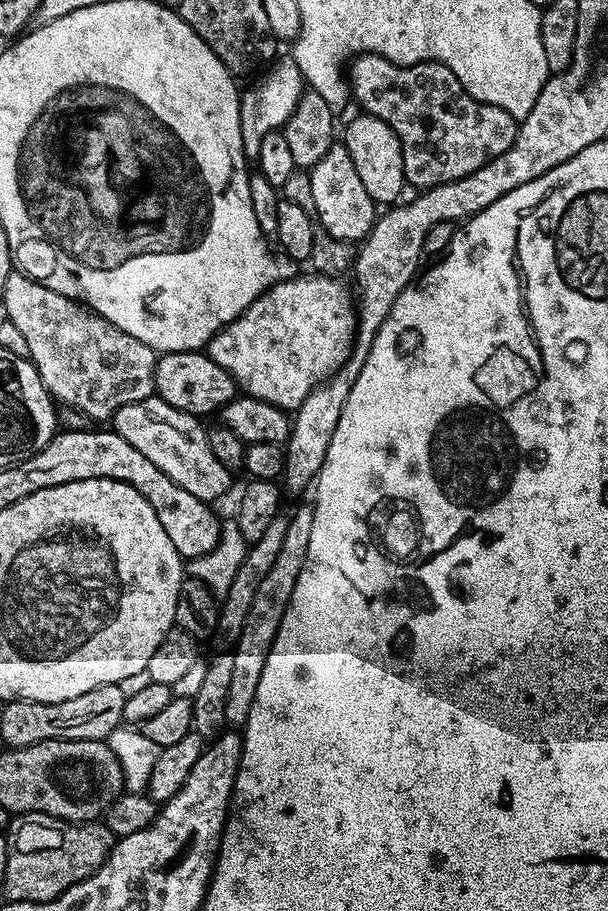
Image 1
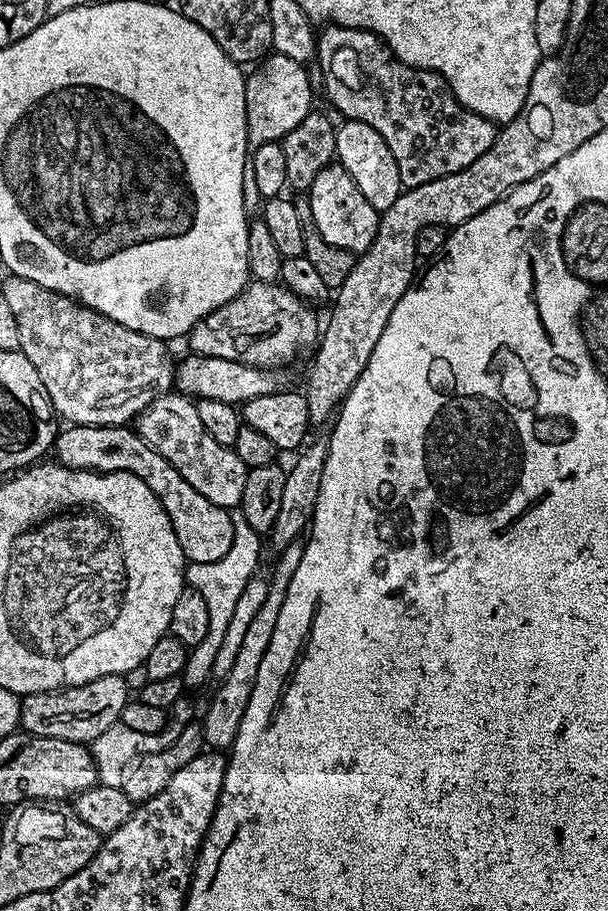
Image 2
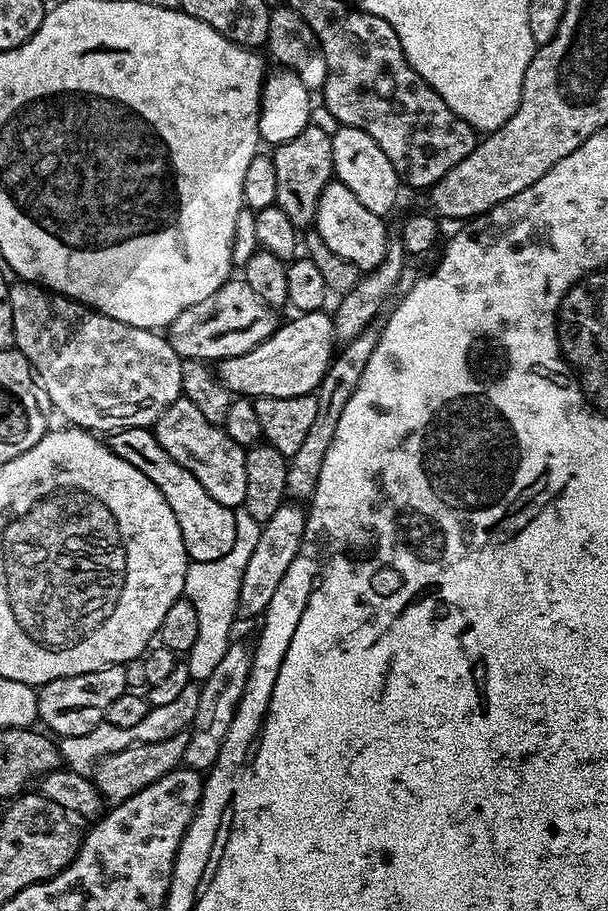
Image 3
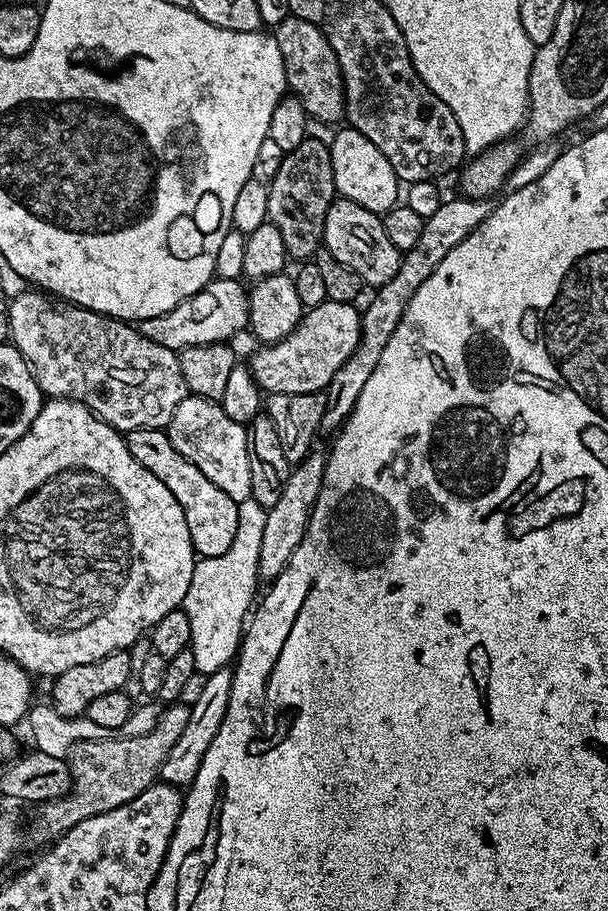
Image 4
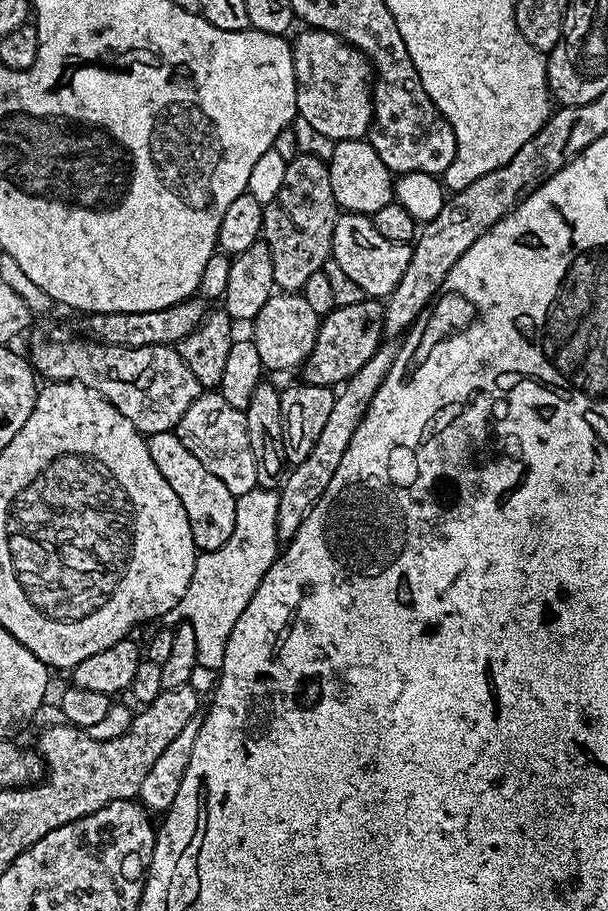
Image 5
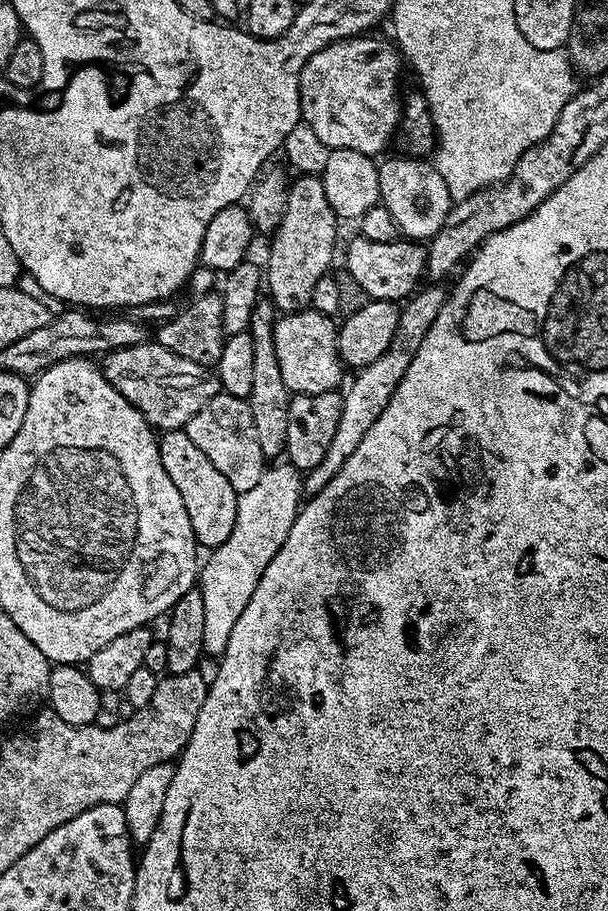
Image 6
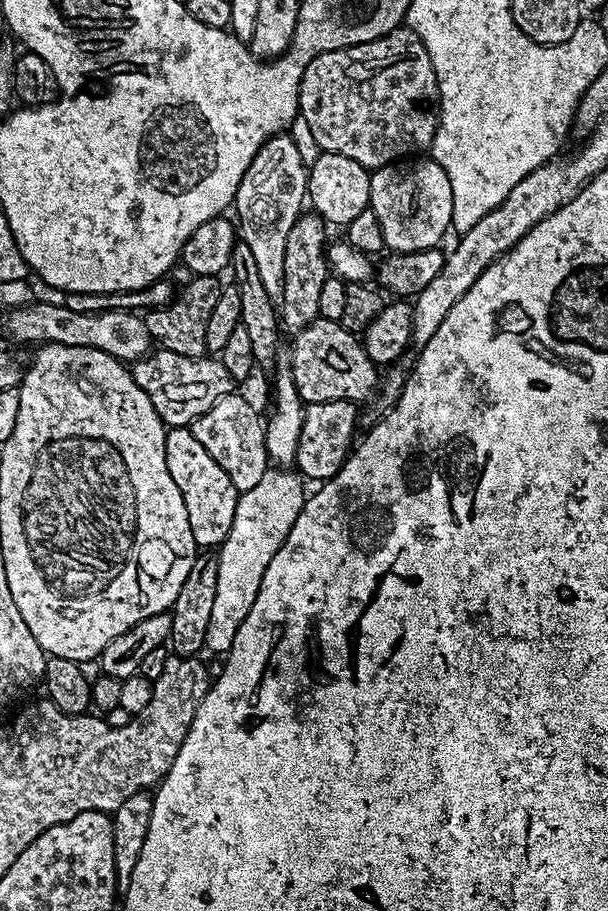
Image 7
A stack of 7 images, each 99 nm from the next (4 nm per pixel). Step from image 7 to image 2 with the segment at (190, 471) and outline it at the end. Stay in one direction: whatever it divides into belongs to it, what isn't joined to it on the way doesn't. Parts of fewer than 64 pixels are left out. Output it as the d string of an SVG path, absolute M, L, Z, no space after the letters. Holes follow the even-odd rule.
M95 424L68 426L65 432L63 429L57 435L54 441L55 452L55 459L66 468L84 468L87 472L129 472L142 478L142 482L146 482L146 486L150 486L150 490L154 490L154 494L162 502L174 526L174 534L184 551L185 561L193 564L218 562L218 558L222 558L222 554L230 550L230 542L234 542L232 512L229 509L214 506L214 502L202 498L202 494L198 494L198 490L194 490L194 486L190 486L190 482L186 482L186 478L182 478L182 474L178 474L178 470L174 470L174 466L170 466L170 462L166 462L166 458L162 458L162 454L158 454L158 450L151 448L131 427L97 426Z

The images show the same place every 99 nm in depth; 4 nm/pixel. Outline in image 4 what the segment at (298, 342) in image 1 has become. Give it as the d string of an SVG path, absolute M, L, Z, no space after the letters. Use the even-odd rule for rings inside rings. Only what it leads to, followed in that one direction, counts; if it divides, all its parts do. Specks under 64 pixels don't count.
M213 278L198 294L178 302L174 310L139 321L138 331L150 342L158 342L158 346L166 346L175 353L190 346L231 341L235 332L248 328L248 292L243 286L239 279Z

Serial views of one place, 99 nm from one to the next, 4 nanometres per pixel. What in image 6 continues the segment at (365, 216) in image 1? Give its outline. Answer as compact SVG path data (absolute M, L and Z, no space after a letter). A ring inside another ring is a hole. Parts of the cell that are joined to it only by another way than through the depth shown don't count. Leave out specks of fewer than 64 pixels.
M353 236L344 252L343 267L354 274L358 286L362 286L371 299L404 302L421 287L426 276L424 267L428 257L427 247L423 243L407 238L394 242L370 242L370 238L365 236Z

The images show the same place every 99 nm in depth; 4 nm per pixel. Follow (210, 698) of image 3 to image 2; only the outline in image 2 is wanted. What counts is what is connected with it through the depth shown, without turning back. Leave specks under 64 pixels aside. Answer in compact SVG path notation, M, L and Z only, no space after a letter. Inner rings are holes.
M303 539L290 542L286 550L282 550L276 558L276 569L270 572L266 602L258 609L258 614L250 621L250 627L234 658L234 666L224 680L215 685L216 693L204 712L202 727L204 742L212 750L231 749L234 738L238 734L238 726L242 722L242 714L246 714L246 702L250 702L250 694L254 694L254 682L258 678L258 666L262 666L262 658L266 658L266 650L270 646L270 638L274 636L274 625L278 622L278 613L282 610L282 602L286 602L286 590L290 586L290 578L294 578L294 570L298 570L298 562L302 562L305 541Z

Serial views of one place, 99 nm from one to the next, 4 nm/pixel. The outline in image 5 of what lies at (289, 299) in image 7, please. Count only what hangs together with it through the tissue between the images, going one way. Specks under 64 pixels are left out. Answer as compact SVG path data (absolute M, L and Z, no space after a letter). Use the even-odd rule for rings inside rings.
M297 154L283 165L280 189L276 200L264 204L263 243L274 258L274 282L282 292L300 292L310 274L321 271L332 255L334 222L338 205L334 189L330 187L330 170L327 163L317 157Z

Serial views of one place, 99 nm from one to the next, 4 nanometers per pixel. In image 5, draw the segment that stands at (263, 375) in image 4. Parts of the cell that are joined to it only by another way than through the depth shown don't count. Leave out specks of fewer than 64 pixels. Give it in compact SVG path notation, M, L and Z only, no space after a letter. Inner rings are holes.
M366 298L354 306L336 307L320 321L317 341L302 365L303 379L310 384L343 385L344 381L358 374L370 358L374 358L384 339L384 306L379 299Z

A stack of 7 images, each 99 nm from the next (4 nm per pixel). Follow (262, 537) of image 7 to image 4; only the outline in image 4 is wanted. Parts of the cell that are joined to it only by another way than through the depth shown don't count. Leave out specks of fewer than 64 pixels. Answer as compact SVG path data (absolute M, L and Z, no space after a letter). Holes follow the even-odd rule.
M251 499L242 501L238 504L238 530L234 534L234 542L230 542L230 550L226 550L226 554L206 556L196 561L182 605L182 611L190 618L190 647L196 672L182 686L179 701L183 704L191 706L198 702L208 681L206 674L229 667L240 651L246 621L257 599L258 550L262 546L262 529L265 526L266 509Z

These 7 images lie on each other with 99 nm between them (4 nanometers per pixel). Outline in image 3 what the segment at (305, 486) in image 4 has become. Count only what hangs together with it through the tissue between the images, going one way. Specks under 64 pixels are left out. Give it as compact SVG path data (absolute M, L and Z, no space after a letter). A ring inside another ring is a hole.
M286 502L278 506L273 516L263 521L258 546L254 546L250 562L246 562L246 571L242 574L242 590L238 590L238 612L241 617L263 617L270 606L270 598L274 598L282 578L286 578L286 570L290 570L290 562L294 562L302 546L307 521L305 509L296 502Z

